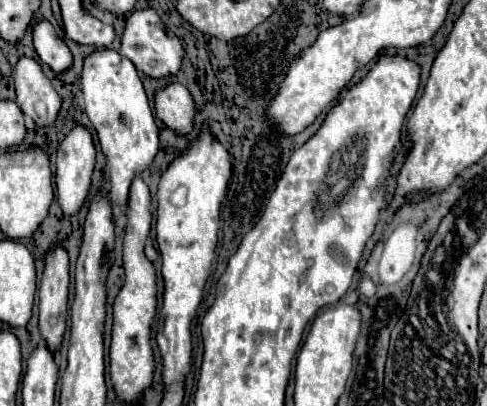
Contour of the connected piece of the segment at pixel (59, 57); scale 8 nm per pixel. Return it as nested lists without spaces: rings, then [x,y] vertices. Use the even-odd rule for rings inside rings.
[[[47,20],[39,22],[33,28],[33,44],[35,44],[35,52],[41,58],[41,62],[45,62],[55,74],[63,74],[67,68],[71,68],[73,64],[71,50],[55,34],[53,26]]]

